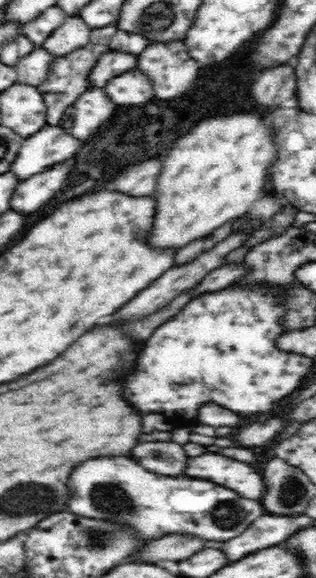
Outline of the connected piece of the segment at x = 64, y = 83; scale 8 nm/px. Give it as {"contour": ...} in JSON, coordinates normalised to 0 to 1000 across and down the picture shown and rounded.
{"contour":[[[364,40],[348,42],[348,47],[329,47],[329,50],[297,50],[291,54],[291,67],[272,81],[259,85],[241,85],[228,92],[212,92],[209,99],[177,99],[165,106],[158,114],[158,126],[152,126],[152,137],[120,151],[120,157],[133,161],[139,168],[139,178],[152,185],[152,196],[142,197],[142,208],[152,216],[184,218],[190,213],[190,202],[222,182],[228,175],[241,175],[241,168],[253,161],[266,161],[278,154],[278,126],[285,119],[297,116],[297,109],[316,102],[345,85],[348,64],[361,64],[367,57]]]}

